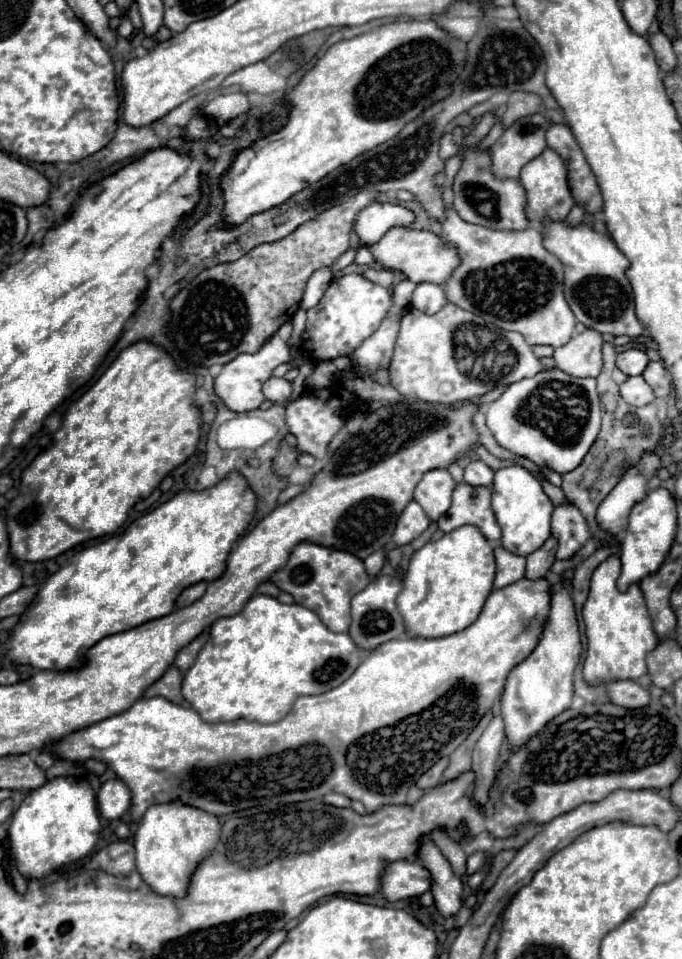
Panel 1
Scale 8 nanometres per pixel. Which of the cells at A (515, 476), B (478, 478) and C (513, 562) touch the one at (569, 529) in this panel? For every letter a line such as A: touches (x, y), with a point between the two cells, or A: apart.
A: touches (550, 520)
B: apart
C: apart

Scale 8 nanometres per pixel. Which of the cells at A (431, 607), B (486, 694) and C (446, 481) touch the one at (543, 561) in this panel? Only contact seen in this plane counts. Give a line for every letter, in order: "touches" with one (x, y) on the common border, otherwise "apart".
A: apart
B: touches (535, 578)
C: apart

